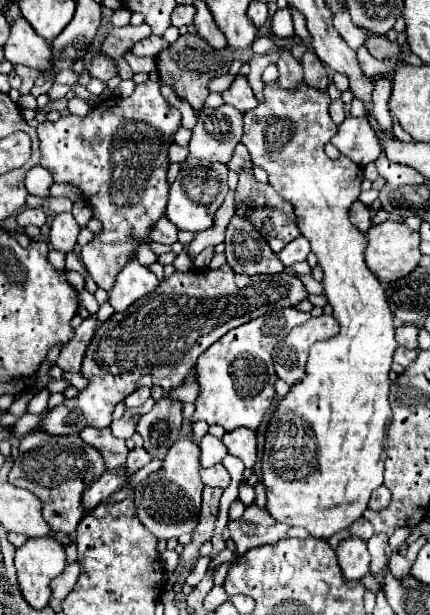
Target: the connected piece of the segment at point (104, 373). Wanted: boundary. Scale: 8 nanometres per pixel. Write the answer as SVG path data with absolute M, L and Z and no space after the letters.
M224 264L218 270L190 270L186 274L174 272L170 278L160 282L160 286L154 292L136 300L126 312L114 312L106 322L98 324L88 344L80 372L88 380L88 386L80 390L74 398L64 400L60 406L48 410L40 428L48 430L48 434L80 434L84 426L106 428L112 422L114 406L122 402L128 394L132 394L136 388L156 384L166 392L180 386L186 380L188 372L194 368L198 356L216 340L220 340L228 330L244 322L250 322L266 312L296 306L306 296L308 292L304 290L302 282L290 272L274 276L244 276L232 272L228 264Z

